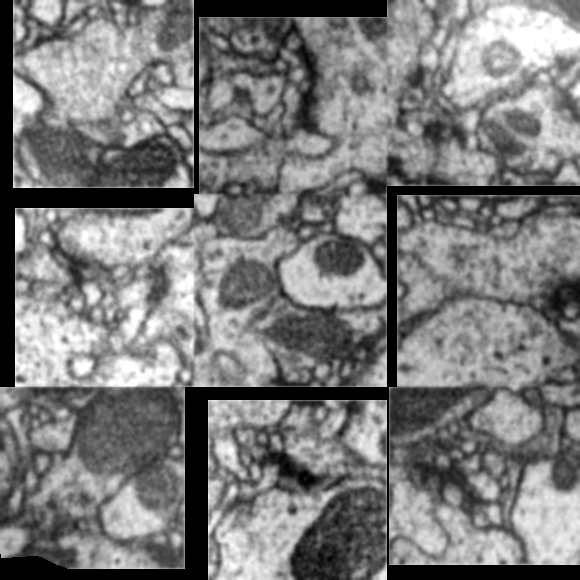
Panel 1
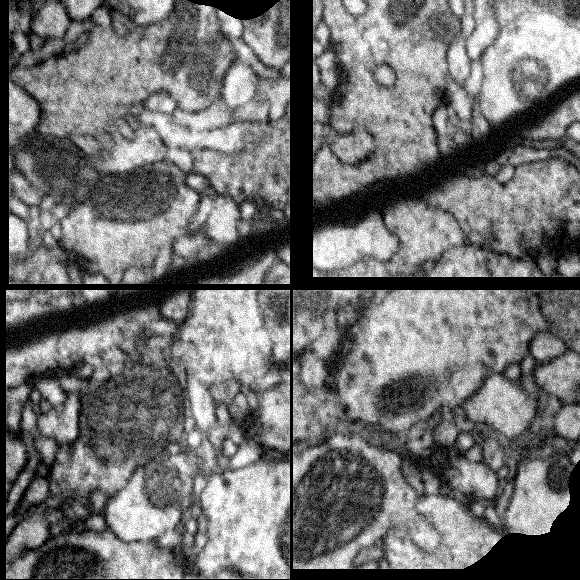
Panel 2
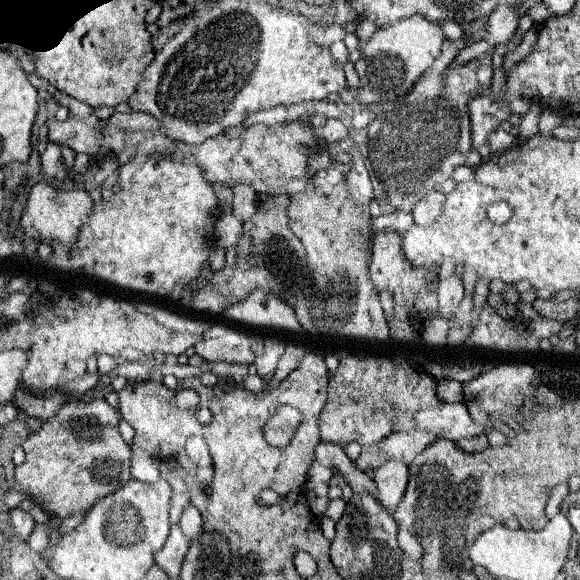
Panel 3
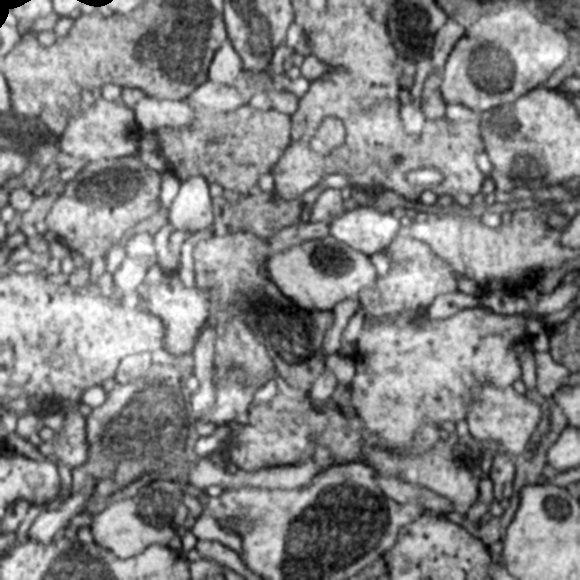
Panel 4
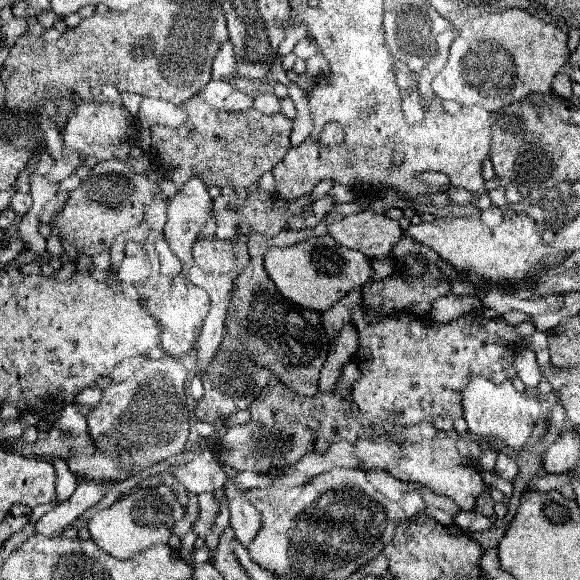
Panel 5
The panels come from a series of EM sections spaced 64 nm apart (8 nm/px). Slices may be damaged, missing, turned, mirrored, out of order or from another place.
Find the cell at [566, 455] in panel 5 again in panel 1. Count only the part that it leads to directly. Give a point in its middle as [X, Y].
[579, 425]

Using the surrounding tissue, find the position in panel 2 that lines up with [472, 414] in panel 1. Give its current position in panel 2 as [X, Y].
[466, 405]

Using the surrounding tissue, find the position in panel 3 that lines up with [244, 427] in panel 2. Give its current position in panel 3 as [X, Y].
[308, 142]

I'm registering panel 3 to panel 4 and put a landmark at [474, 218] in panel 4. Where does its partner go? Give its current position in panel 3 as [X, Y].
[122, 363]

